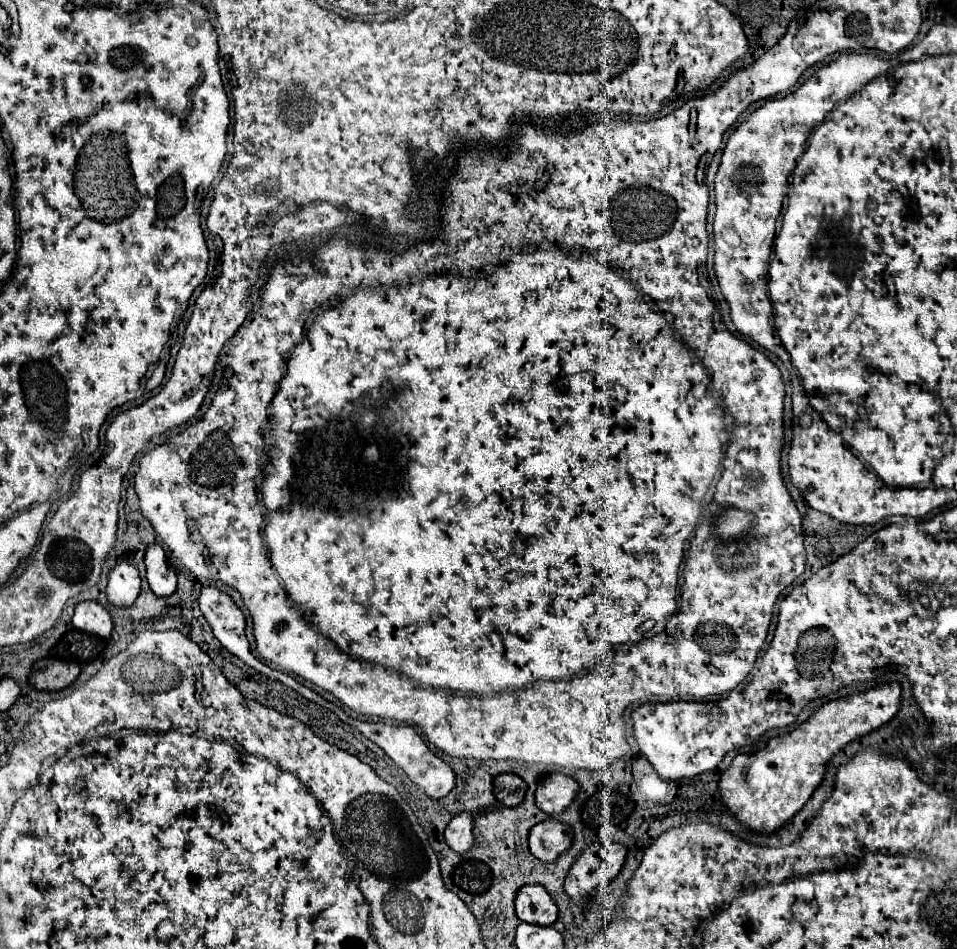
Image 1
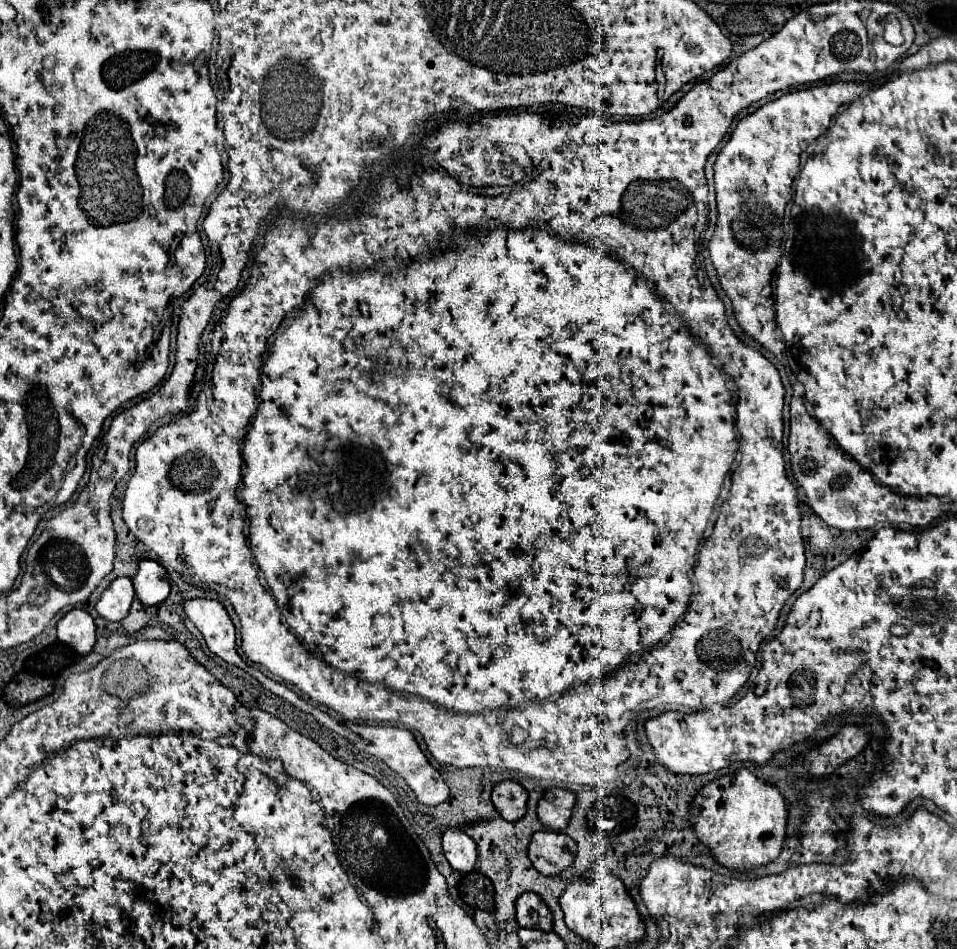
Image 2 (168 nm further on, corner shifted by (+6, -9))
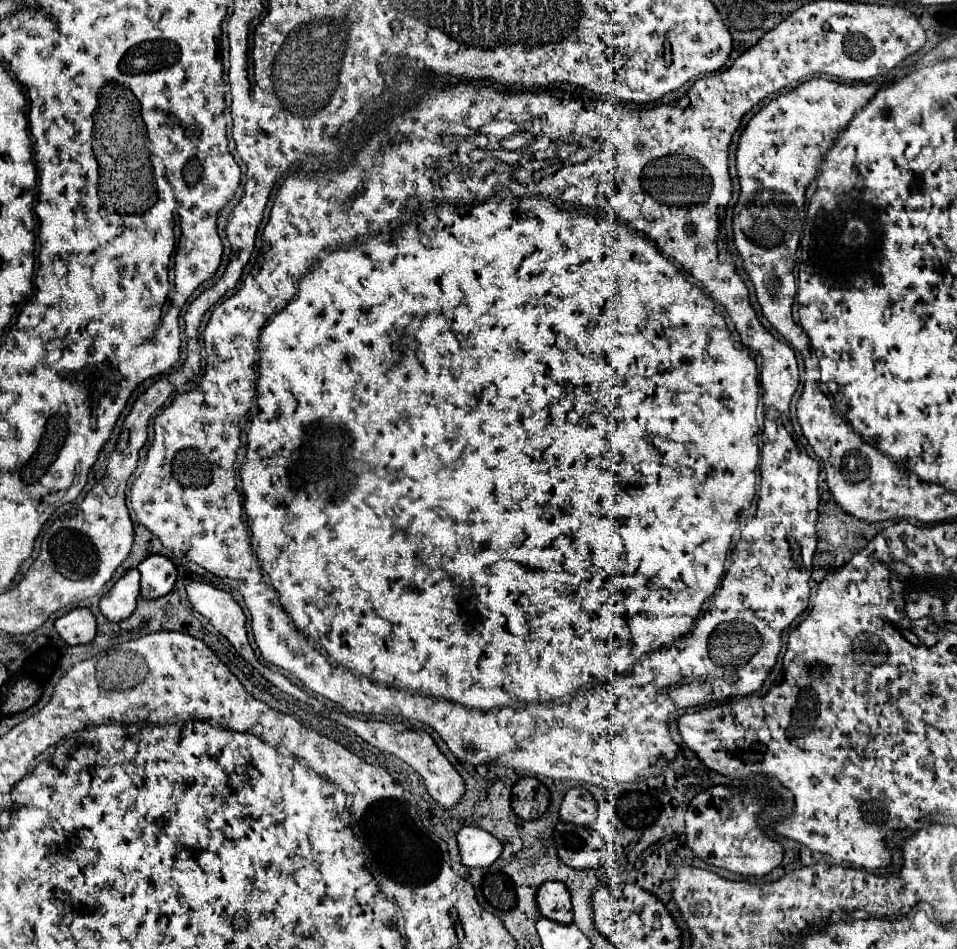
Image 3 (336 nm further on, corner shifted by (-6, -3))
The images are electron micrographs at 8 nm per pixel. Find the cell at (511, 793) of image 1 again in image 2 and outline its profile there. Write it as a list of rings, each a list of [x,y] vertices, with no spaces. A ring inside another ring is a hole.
[[[513,780],[499,782],[493,788],[493,804],[503,820],[517,822],[527,810],[527,790]]]

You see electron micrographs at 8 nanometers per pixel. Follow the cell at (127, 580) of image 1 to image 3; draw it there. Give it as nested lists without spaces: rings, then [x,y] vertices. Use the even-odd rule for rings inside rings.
[[[129,570],[101,598],[99,608],[101,608],[103,616],[113,620],[113,622],[129,618],[135,612],[135,604],[137,604],[137,598],[139,598],[139,588],[141,588],[139,570]]]

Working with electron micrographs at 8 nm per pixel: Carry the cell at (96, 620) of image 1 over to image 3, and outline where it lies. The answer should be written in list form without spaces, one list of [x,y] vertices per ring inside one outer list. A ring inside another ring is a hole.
[[[75,608],[57,618],[55,628],[67,644],[89,644],[97,634],[97,620],[89,608]]]

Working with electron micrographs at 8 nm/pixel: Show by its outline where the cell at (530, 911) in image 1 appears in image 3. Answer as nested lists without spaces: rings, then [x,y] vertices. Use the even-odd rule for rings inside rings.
[[[561,882],[541,884],[537,890],[537,906],[545,918],[555,920],[559,924],[569,924],[573,920],[569,892]]]

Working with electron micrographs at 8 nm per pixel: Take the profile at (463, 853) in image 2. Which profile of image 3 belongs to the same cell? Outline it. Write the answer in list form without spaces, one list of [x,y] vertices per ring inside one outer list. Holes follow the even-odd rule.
[[[465,826],[457,832],[457,844],[463,866],[471,868],[491,866],[501,854],[501,842],[489,832],[473,826]]]

